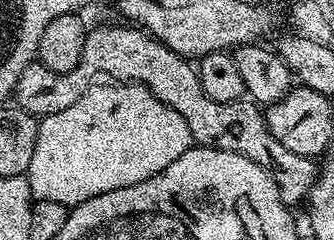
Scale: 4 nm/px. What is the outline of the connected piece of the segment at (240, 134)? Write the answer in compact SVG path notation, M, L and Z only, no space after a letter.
M120 26L97 27L94 31L92 28L85 37L83 57L79 57L79 65L75 65L75 69L71 69L71 73L60 75L44 67L40 61L29 63L27 69L23 69L23 73L17 82L16 106L24 111L26 116L44 117L51 113L63 113L63 109L75 105L75 101L79 101L79 97L83 97L83 93L87 93L89 88L94 86L98 80L139 83L151 93L155 93L155 97L159 101L163 101L163 105L171 105L171 109L175 109L175 113L179 113L179 117L183 117L183 121L187 121L187 129L191 129L194 144L202 147L214 147L215 149L227 149L231 153L239 153L243 157L255 161L255 165L259 165L263 169L267 169L267 173L271 173L271 177L281 194L281 199L287 205L304 204L308 200L309 190L312 189L313 183L317 179L318 164L310 156L291 153L291 149L285 148L283 141L279 141L279 137L275 137L275 133L269 131L269 125L265 122L262 108L258 104L252 101L238 101L236 103L211 101L211 97L207 97L207 93L203 93L201 79L197 76L197 67L190 60L184 59L182 55L171 49L167 49L165 43L145 34L139 27Z

